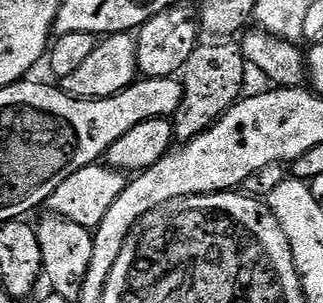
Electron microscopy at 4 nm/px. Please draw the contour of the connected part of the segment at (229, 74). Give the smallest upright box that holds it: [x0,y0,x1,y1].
[172,39,248,143]

